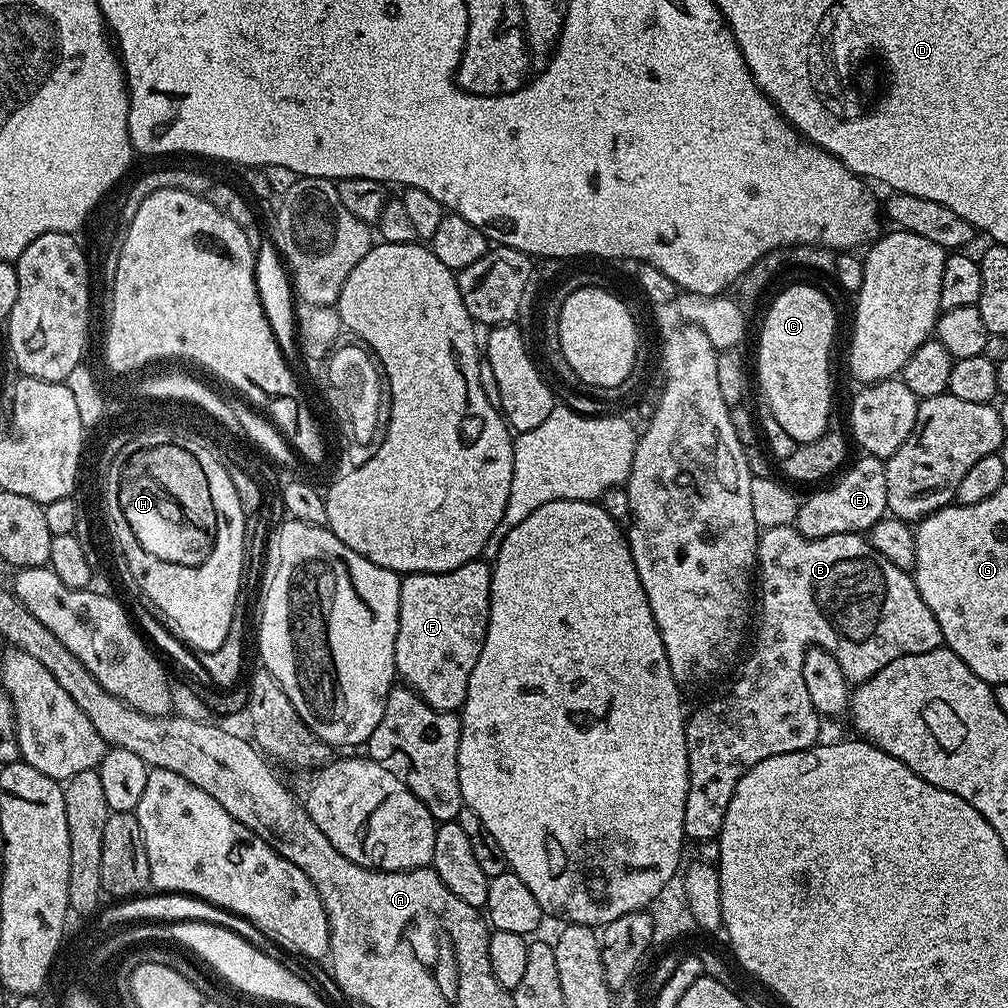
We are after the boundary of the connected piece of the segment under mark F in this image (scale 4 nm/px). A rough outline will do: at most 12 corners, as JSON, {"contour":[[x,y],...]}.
{"contour":[[477,558],[400,582],[396,675],[464,707],[488,629]]}

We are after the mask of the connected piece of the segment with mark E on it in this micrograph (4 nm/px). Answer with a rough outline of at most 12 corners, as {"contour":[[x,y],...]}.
{"contour":[[861,455],[801,499],[807,540],[864,534],[888,512],[885,461]]}

